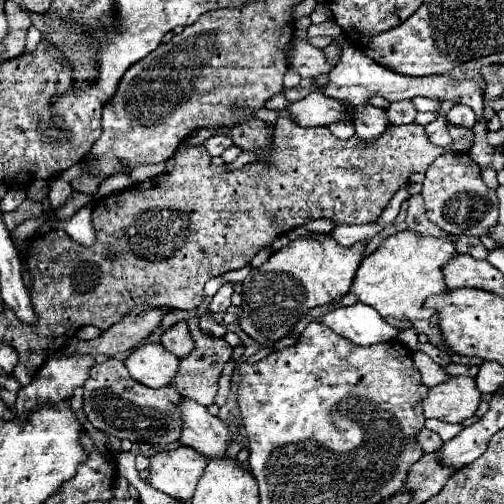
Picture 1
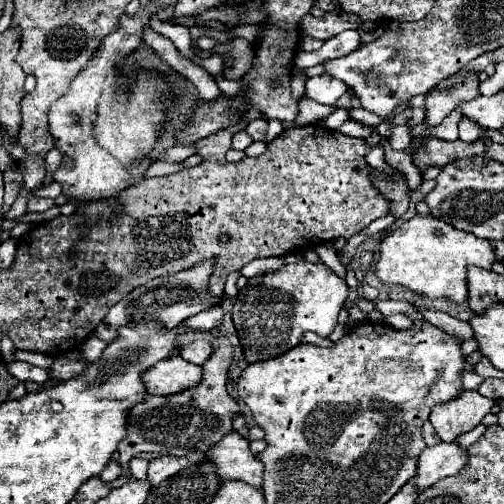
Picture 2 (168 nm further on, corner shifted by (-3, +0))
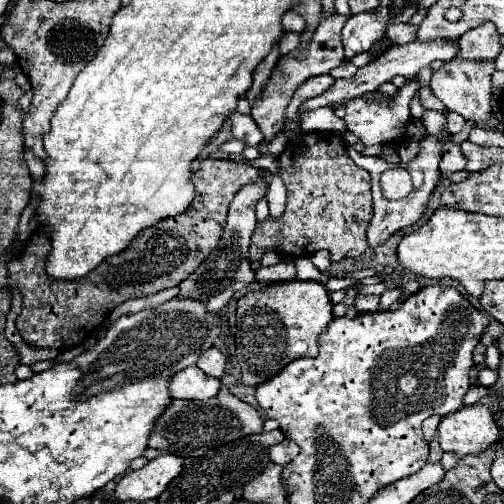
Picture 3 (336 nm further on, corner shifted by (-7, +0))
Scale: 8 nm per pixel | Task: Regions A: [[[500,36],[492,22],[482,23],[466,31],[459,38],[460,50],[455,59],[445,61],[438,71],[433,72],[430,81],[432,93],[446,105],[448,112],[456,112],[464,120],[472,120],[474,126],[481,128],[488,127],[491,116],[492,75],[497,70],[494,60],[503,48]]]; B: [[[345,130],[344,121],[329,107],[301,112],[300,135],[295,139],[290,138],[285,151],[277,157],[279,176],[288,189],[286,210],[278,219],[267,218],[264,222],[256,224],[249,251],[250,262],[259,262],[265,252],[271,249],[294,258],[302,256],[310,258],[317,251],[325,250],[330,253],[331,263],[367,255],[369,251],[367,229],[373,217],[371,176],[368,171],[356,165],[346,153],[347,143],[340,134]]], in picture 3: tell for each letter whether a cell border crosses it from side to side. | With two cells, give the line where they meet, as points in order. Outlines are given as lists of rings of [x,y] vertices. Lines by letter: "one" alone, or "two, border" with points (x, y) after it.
A: two, border (455, 58), (474, 59), (477, 61), (493, 60)
B: two, border (300, 132), (328, 131), (339, 133)

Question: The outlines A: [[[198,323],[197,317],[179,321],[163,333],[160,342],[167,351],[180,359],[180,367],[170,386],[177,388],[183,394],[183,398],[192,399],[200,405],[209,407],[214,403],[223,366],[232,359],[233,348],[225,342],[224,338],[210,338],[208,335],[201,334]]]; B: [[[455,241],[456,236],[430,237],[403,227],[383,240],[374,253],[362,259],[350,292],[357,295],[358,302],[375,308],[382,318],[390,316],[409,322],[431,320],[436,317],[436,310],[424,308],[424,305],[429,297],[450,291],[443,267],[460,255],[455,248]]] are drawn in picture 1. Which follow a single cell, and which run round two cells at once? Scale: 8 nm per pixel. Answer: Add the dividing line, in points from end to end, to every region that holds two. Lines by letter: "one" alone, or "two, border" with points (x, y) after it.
A: two, border (186, 321), (194, 348), (180, 360)
B: one

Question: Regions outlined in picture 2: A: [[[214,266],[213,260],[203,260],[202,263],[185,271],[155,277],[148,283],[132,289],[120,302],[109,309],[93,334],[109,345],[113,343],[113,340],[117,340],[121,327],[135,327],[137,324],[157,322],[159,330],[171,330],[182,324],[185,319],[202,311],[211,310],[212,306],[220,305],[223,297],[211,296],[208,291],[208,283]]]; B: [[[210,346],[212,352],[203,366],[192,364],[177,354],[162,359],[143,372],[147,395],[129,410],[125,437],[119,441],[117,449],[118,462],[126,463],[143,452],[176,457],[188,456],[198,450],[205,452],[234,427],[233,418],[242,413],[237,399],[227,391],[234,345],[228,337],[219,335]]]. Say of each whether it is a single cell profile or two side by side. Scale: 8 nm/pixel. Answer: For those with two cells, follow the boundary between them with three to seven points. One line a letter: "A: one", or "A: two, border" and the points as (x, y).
A: one
B: two, border (201, 366), (200, 380), (193, 386), (167, 395), (147, 394)

